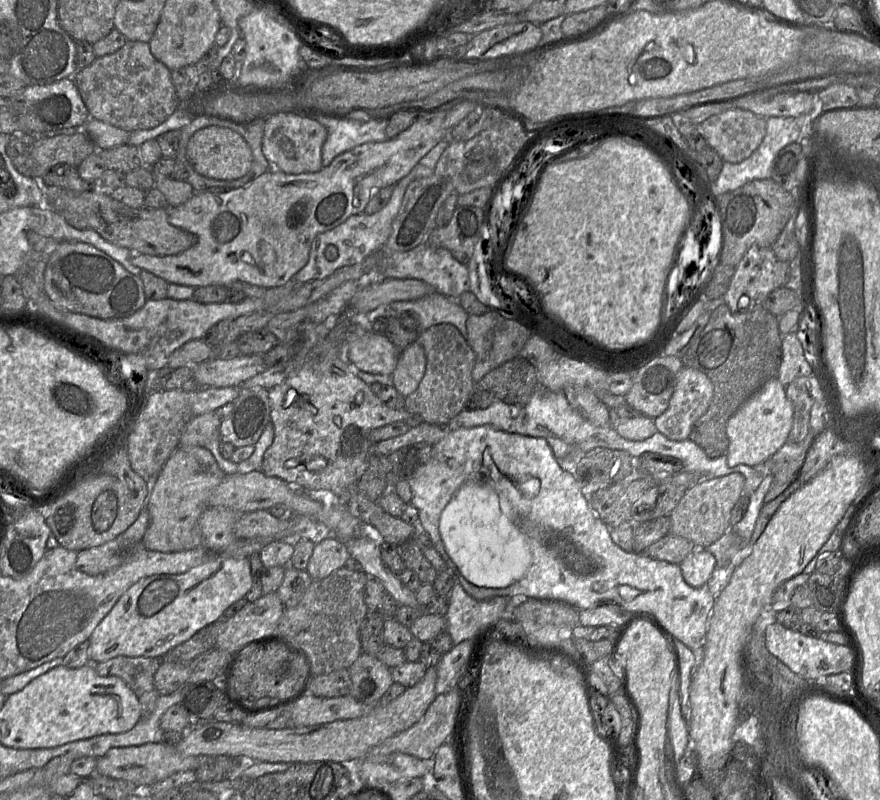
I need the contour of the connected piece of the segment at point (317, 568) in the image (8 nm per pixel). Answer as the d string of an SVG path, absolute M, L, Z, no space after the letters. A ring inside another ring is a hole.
M327 534L315 542L306 571L312 580L320 580L350 563L351 555L344 541Z

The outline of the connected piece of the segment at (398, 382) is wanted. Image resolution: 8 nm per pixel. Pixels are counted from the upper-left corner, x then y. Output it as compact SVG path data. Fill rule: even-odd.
M414 342L407 346L398 359L392 374L394 387L404 398L418 388L426 369L426 356L423 347Z

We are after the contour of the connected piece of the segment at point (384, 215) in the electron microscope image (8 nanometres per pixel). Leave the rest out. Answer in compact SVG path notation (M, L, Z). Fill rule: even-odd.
M418 163L405 177L396 183L393 194L388 203L374 214L365 212L350 216L339 226L318 234L310 248L307 264L299 270L293 279L306 283L331 276L338 269L358 264L370 254L382 247L391 234L392 222L398 214L403 196L409 184L416 179L434 174L434 169Z

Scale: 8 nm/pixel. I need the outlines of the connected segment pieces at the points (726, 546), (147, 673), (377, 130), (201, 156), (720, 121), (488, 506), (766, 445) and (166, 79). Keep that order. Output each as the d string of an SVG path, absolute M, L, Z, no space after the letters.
M728 530L716 542L705 547L716 559L716 566L707 582L709 591L717 590L711 594L714 602L728 585L735 570L749 557L752 546L750 543L744 544L733 531Z
M118 656L94 664L94 667L100 676L116 676L124 680L138 698L141 719L148 719L160 697L154 686L154 675L160 664L160 658Z
M318 117L316 120L327 130L327 138L322 147L322 164L328 166L335 157L359 145L384 142L388 139L386 127L388 119L371 118L368 121Z
M220 126L198 130L188 143L187 156L198 174L215 180L239 179L248 174L253 165L252 151L245 139L237 132Z
M728 109L707 118L698 125L698 131L723 161L739 163L748 158L762 142L766 134L766 118L743 109Z
M464 483L443 509L439 531L462 575L478 587L508 587L522 579L531 565L531 550L512 520L509 501L487 485Z
M777 377L769 379L727 421L729 440L726 458L728 465L757 466L775 454L788 440L793 421L793 406L786 396L785 386Z
M128 40L116 52L96 57L89 66L78 68L72 78L90 118L128 132L155 128L179 108L171 71L153 56L146 42Z

